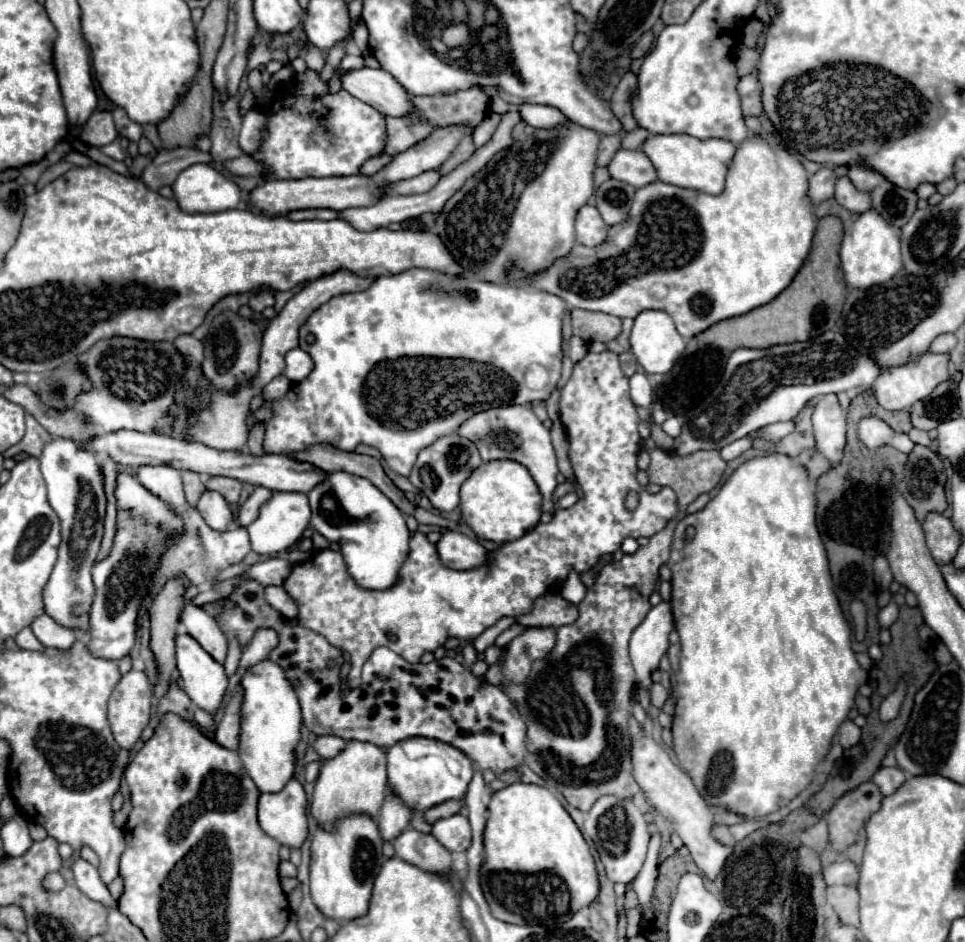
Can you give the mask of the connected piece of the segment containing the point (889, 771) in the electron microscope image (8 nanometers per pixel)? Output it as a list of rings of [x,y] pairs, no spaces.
[[[881,767],[873,775],[873,781],[879,785],[883,795],[891,795],[891,793],[895,793],[903,785],[905,773],[901,769],[897,769],[897,767]]]

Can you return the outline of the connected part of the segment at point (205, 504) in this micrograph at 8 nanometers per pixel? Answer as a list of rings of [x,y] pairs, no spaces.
[[[203,491],[203,495],[197,501],[197,511],[215,531],[227,531],[235,519],[225,497],[217,491]]]

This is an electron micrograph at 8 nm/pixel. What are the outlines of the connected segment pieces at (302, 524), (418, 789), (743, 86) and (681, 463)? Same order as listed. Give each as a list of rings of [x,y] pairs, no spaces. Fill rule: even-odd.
[[[273,491],[273,495],[261,505],[259,517],[247,527],[251,537],[251,549],[261,555],[275,555],[289,547],[293,547],[303,531],[309,527],[311,521],[311,507],[305,493],[279,493]]]
[[[411,737],[387,749],[387,785],[411,811],[427,811],[449,799],[463,799],[471,777],[471,759],[443,741]]]
[[[745,75],[739,79],[737,83],[737,93],[741,97],[741,109],[743,109],[743,117],[759,117],[763,115],[763,105],[761,105],[761,85],[757,81],[757,77]]]
[[[653,449],[649,451],[651,453],[651,465],[647,469],[647,475],[649,475],[649,481],[651,483],[657,483],[657,485],[665,485],[665,487],[671,487],[677,495],[681,495],[681,501],[679,501],[679,513],[681,517],[685,517],[685,509],[691,501],[695,501],[701,493],[709,493],[713,487],[719,485],[723,473],[725,473],[725,467],[727,463],[721,459],[719,451],[699,451],[699,453],[691,453],[687,457],[679,457],[677,453],[671,453],[671,451],[663,451],[663,449]]]

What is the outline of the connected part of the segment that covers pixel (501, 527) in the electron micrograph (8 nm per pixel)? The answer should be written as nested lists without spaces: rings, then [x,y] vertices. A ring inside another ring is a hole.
[[[489,461],[477,467],[461,485],[461,517],[479,539],[509,543],[539,523],[541,493],[529,471],[517,461]]]

